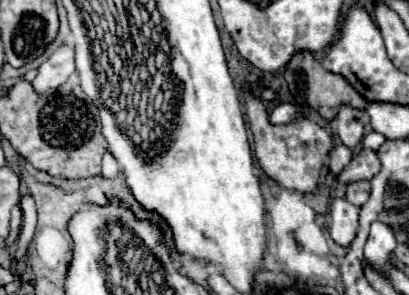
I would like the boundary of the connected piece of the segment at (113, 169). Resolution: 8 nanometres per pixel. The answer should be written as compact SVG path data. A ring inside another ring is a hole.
M107 152L105 154L105 158L103 158L103 178L109 178L109 180L115 180L117 178L117 174L119 174L119 164L117 164L117 160Z

